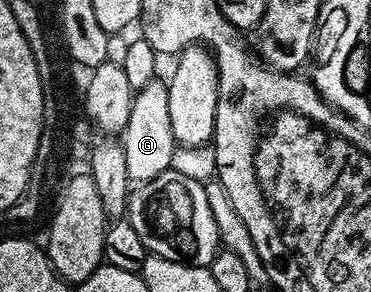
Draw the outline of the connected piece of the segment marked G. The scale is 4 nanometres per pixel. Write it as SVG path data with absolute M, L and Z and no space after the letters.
M156 79L135 93L129 123L121 130L121 144L125 151L125 163L132 183L157 179L171 168L173 151L177 147L173 127L169 123L169 95L167 86Z

